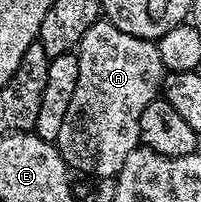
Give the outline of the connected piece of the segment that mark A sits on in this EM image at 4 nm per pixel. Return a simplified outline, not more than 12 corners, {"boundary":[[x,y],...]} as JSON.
{"boundary":[[99,20],[55,145],[116,178],[167,71],[156,41]]}

